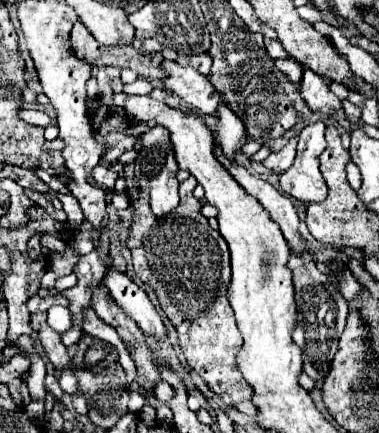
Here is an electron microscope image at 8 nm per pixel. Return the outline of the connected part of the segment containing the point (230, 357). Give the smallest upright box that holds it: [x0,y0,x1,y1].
[126,176,252,404]

